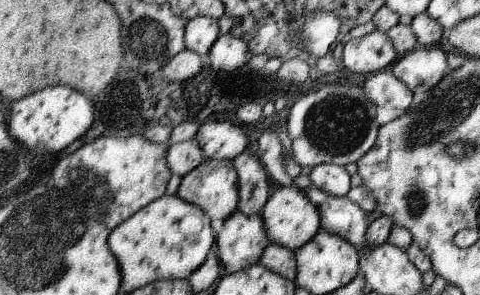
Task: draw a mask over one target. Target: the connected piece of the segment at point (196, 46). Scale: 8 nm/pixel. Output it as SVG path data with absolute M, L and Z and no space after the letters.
M196 17L184 29L184 46L201 57L209 53L219 37L218 20Z

